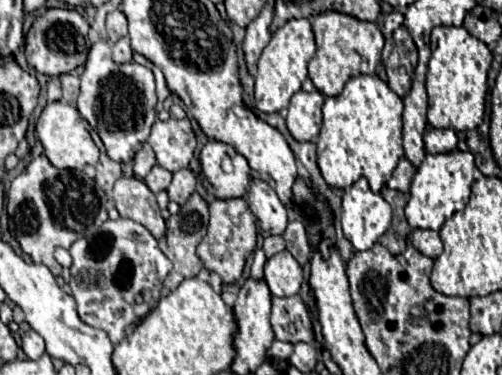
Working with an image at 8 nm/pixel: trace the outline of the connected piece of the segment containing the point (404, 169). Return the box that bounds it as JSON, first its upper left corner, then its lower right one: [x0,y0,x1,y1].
[387,158,415,194]

